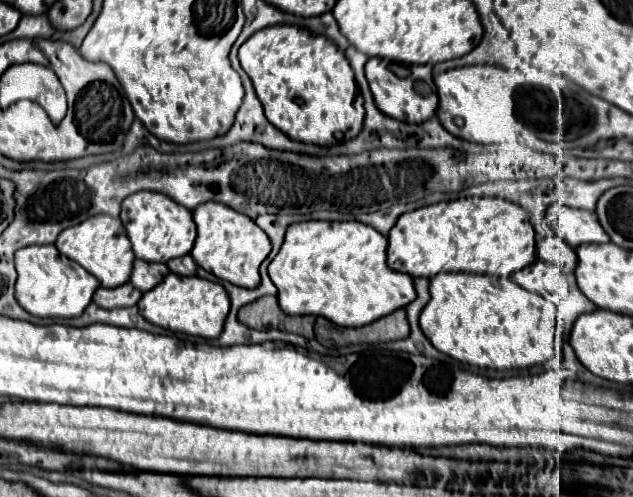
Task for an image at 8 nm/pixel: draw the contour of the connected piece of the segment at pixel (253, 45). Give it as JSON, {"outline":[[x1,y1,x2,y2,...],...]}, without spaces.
{"outline":[[270,26,262,32,256,32,240,46,238,52,242,70,250,76,256,96,264,106,264,114,272,126,280,128,288,138,316,144,316,146,334,146,348,142,362,130,364,124,364,100,358,92,354,72,344,56,344,52,322,34,312,34,310,30,298,26]]}

